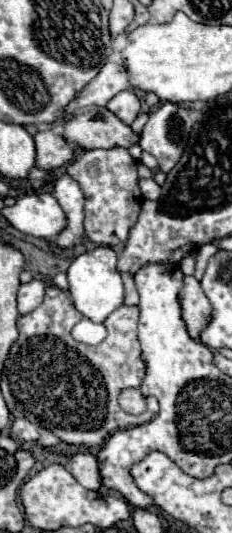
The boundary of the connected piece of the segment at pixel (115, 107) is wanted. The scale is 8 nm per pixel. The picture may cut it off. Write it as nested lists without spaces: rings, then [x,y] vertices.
[[[123,90],[123,92],[119,92],[113,100],[109,100],[107,108],[109,108],[115,116],[119,116],[119,120],[123,120],[125,124],[133,124],[135,116],[139,114],[141,102],[139,102],[139,98],[135,96],[133,90]]]

